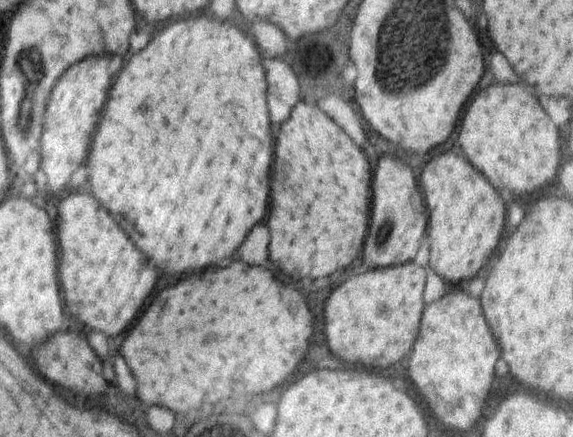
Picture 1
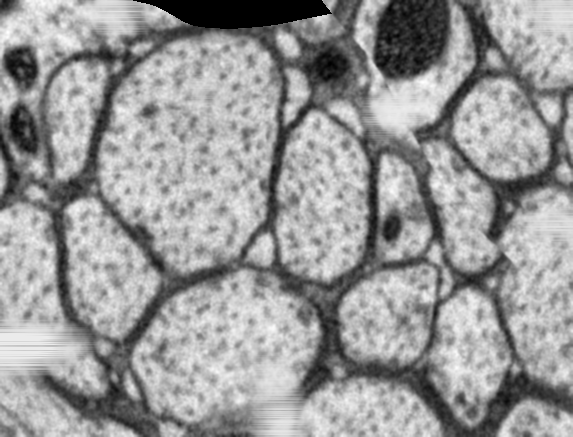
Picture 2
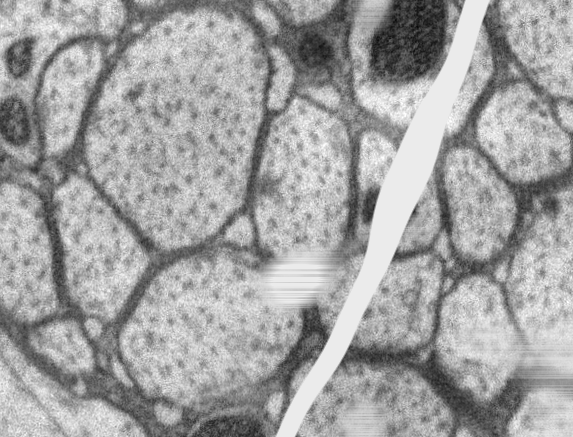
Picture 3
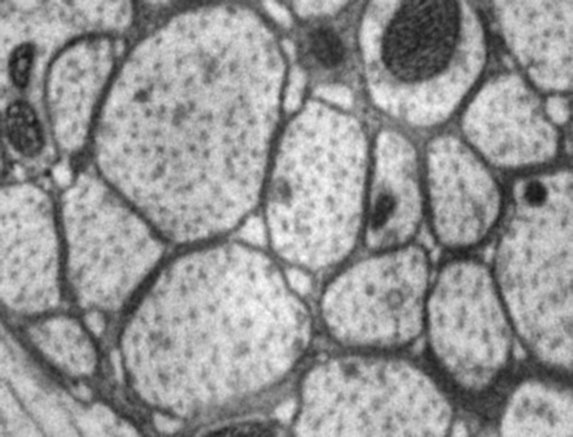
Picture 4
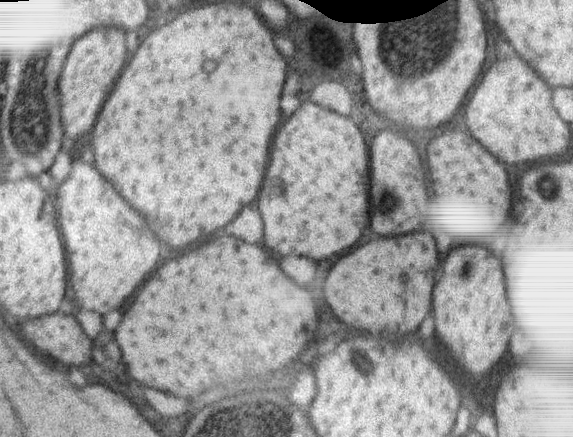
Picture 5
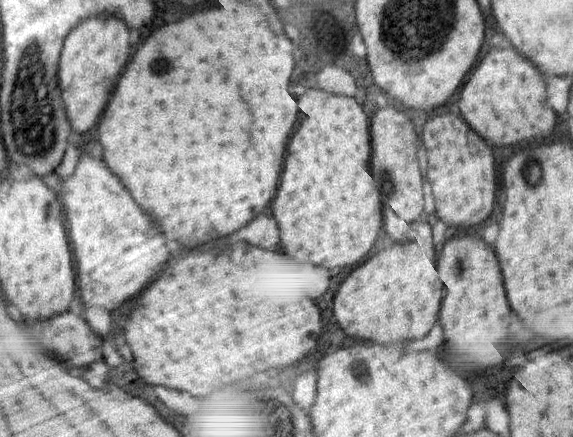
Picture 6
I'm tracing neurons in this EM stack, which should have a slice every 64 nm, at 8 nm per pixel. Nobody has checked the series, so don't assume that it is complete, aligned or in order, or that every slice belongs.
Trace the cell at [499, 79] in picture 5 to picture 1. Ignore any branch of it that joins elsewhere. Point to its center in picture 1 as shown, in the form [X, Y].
[506, 132]

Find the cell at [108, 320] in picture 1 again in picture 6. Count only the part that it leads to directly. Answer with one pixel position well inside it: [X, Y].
[118, 251]

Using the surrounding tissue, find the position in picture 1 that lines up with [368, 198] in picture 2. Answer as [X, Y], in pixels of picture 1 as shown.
[367, 198]

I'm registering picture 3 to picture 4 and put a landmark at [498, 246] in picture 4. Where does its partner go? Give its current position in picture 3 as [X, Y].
[514, 256]

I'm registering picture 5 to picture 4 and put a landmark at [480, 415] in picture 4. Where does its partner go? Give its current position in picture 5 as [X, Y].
[476, 414]

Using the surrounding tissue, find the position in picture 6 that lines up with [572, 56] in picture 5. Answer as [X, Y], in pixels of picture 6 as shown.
[565, 53]

